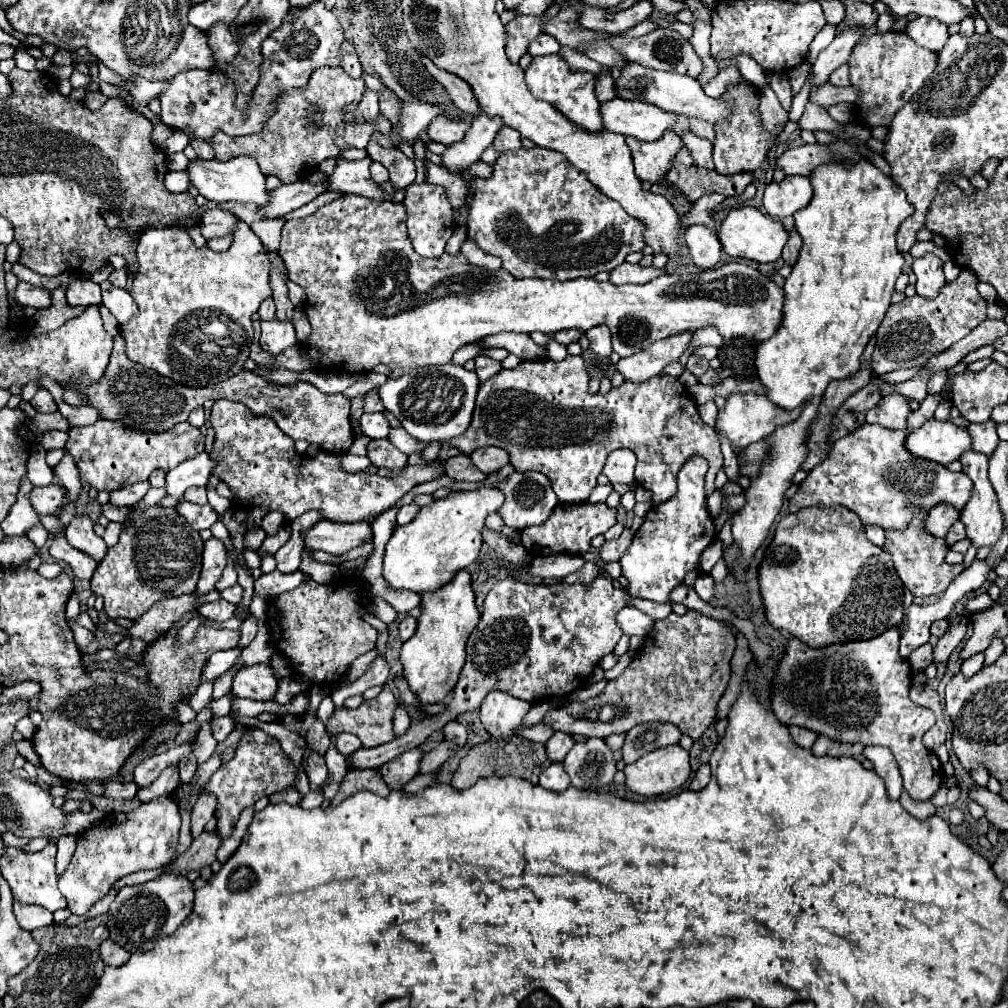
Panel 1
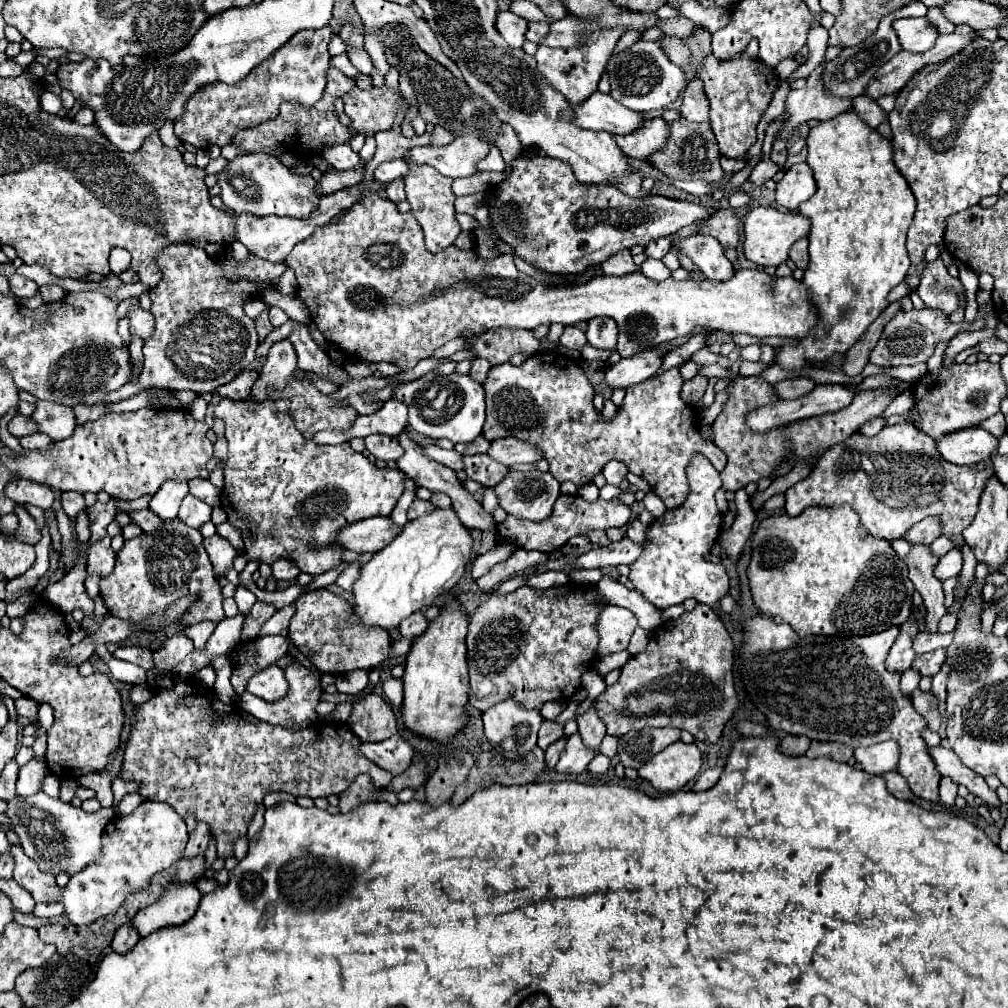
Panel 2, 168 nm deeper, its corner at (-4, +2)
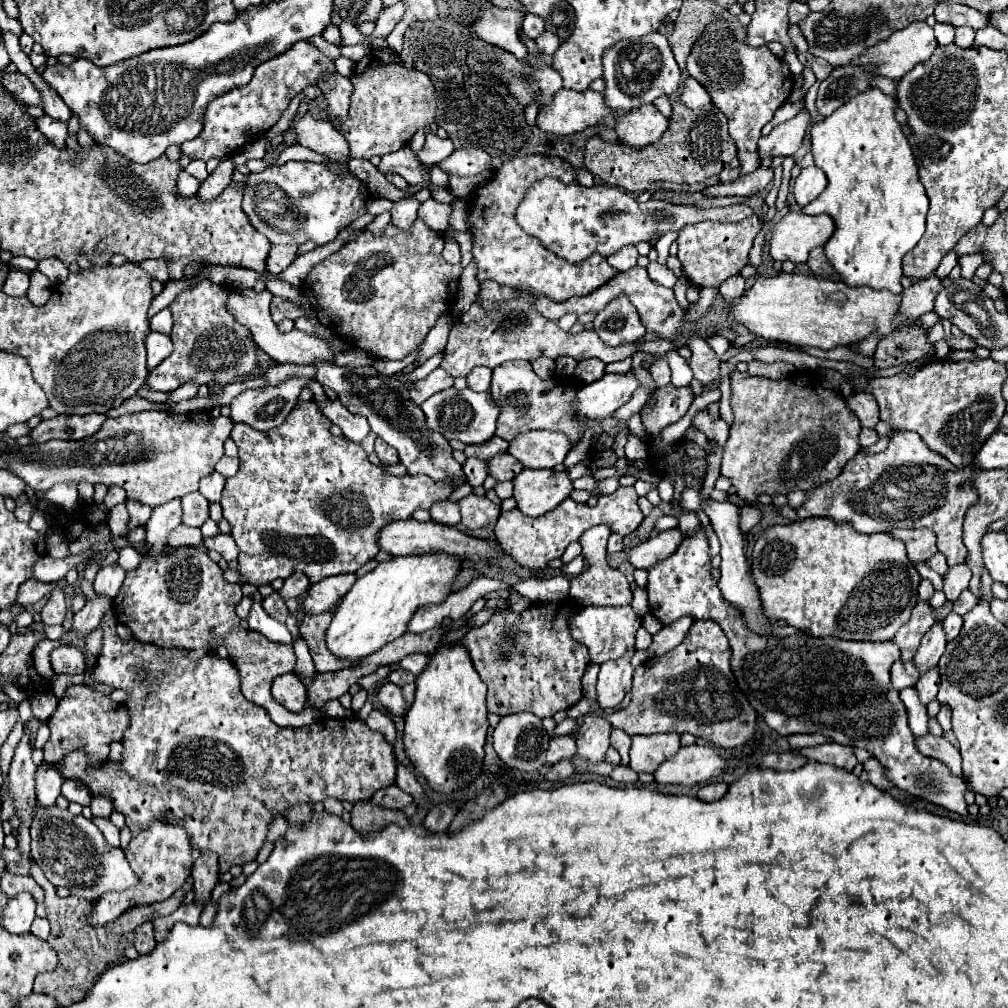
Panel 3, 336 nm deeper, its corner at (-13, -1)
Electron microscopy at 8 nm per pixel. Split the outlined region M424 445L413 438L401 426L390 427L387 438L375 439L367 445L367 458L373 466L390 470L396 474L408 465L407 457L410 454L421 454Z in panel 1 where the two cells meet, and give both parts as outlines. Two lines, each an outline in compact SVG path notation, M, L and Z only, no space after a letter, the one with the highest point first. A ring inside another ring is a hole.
M401 426L390 427L387 438L392 442L392 445L397 447L403 454L421 454L424 451L424 445L416 438L413 438Z
M375 439L367 445L367 458L371 460L373 466L390 470L391 474L396 474L408 465L407 454L392 445L392 442L385 439Z

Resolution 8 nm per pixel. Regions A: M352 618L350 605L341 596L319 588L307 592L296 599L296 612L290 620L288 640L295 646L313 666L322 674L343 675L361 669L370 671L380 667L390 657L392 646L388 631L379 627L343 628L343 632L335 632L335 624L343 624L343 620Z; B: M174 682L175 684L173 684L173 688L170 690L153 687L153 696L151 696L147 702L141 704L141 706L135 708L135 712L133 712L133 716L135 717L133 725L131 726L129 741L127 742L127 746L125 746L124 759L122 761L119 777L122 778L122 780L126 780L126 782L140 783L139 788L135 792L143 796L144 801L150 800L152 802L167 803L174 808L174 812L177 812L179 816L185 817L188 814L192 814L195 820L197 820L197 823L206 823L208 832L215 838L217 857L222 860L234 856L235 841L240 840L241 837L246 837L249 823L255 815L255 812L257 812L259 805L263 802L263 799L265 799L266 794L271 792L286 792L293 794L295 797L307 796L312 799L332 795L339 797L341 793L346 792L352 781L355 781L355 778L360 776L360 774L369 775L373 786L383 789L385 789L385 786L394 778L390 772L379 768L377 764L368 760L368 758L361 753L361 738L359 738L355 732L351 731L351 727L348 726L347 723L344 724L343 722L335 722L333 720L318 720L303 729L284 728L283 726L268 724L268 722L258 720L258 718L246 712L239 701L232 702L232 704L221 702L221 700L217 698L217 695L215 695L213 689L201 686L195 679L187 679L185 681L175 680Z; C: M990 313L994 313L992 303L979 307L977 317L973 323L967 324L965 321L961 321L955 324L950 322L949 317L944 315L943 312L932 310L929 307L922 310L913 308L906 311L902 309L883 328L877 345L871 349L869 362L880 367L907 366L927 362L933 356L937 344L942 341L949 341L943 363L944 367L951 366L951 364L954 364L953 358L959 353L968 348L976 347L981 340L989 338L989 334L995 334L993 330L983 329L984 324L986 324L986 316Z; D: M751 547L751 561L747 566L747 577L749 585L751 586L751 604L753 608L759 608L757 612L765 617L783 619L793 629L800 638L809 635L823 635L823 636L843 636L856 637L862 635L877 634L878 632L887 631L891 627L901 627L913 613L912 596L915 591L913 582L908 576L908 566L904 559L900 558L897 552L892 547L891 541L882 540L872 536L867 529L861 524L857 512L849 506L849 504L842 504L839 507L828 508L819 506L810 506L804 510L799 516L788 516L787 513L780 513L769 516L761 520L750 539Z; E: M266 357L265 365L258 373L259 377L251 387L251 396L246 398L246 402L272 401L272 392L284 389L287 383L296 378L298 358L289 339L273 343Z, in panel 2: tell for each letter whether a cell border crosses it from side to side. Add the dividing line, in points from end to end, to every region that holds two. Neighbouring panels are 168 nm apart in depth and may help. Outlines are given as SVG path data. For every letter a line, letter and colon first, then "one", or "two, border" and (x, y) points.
A: one
B: one
C: two, border (982, 329), (961, 331), (949, 341)
D: one
E: one

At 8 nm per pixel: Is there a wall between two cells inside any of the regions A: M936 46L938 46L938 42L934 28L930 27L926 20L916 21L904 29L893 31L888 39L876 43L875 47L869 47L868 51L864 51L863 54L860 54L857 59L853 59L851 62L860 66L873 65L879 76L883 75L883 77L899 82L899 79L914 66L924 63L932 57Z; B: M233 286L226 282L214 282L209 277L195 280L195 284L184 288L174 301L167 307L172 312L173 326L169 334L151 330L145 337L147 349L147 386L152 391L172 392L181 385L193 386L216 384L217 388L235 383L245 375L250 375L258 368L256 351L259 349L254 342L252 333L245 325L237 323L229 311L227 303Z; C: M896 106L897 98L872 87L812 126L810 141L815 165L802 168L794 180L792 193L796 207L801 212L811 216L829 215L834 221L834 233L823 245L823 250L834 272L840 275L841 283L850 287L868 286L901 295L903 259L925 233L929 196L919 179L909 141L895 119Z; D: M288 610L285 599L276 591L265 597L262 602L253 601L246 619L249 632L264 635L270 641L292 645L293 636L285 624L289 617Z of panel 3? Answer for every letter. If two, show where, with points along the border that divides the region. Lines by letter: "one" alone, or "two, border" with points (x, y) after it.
A: one
B: two, border (169, 333), (172, 343), (171, 353), (148, 371)
C: two, border (814, 166), (817, 166), (822, 171), (827, 183), (818, 196), (800, 209)
D: two, border (262, 602), (261, 607), (267, 614), (284, 623)

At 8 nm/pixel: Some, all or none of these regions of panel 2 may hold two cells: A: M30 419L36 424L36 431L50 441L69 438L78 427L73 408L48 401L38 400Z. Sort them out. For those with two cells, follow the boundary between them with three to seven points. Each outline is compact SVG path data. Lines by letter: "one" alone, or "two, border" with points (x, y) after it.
A: one

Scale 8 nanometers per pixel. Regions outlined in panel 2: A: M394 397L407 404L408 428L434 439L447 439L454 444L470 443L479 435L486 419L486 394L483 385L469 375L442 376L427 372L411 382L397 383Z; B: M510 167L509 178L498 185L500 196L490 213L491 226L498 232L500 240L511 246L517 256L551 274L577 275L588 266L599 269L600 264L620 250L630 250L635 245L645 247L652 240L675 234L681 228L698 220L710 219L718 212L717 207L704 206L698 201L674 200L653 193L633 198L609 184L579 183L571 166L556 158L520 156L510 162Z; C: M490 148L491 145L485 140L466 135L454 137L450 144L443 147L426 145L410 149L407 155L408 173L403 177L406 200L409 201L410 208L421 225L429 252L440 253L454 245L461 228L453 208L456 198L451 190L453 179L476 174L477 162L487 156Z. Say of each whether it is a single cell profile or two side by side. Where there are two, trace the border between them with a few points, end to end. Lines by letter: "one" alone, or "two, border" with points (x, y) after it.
A: one
B: one
C: two, border (409, 164), (430, 165), (436, 171), (452, 179)

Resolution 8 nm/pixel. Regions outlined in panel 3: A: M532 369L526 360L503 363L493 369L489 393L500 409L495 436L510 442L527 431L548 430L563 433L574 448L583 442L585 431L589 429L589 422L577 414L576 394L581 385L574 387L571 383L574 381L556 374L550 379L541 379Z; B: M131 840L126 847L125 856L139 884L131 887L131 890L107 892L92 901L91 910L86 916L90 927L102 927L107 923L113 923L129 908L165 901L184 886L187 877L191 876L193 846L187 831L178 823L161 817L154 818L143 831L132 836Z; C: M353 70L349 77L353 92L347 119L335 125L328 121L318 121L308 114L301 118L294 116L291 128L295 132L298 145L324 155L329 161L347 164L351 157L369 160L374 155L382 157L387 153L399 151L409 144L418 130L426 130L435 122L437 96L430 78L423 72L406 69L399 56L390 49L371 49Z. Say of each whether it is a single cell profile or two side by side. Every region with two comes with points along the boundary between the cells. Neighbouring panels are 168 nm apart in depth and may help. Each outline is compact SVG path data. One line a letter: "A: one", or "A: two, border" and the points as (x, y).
A: one
B: one
C: two, border (337, 125), (337, 130), (347, 142), (348, 153), (351, 156)

